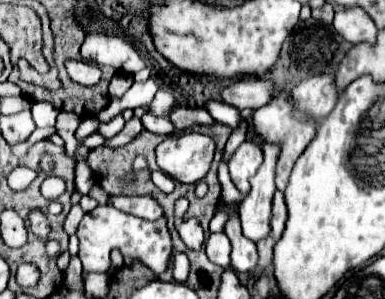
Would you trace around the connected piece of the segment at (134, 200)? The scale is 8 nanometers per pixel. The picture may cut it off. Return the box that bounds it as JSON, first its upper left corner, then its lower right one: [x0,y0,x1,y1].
[109,195,163,221]

